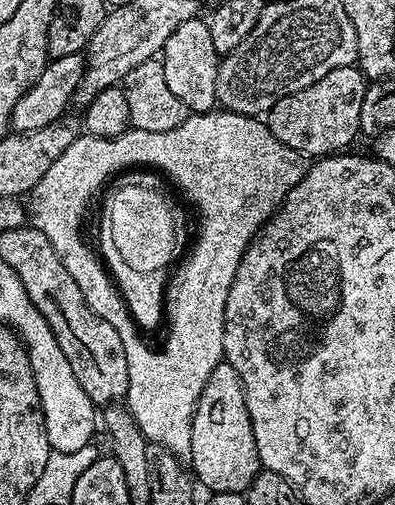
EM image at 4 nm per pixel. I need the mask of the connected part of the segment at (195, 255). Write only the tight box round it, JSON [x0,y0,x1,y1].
[29,108,308,460]

